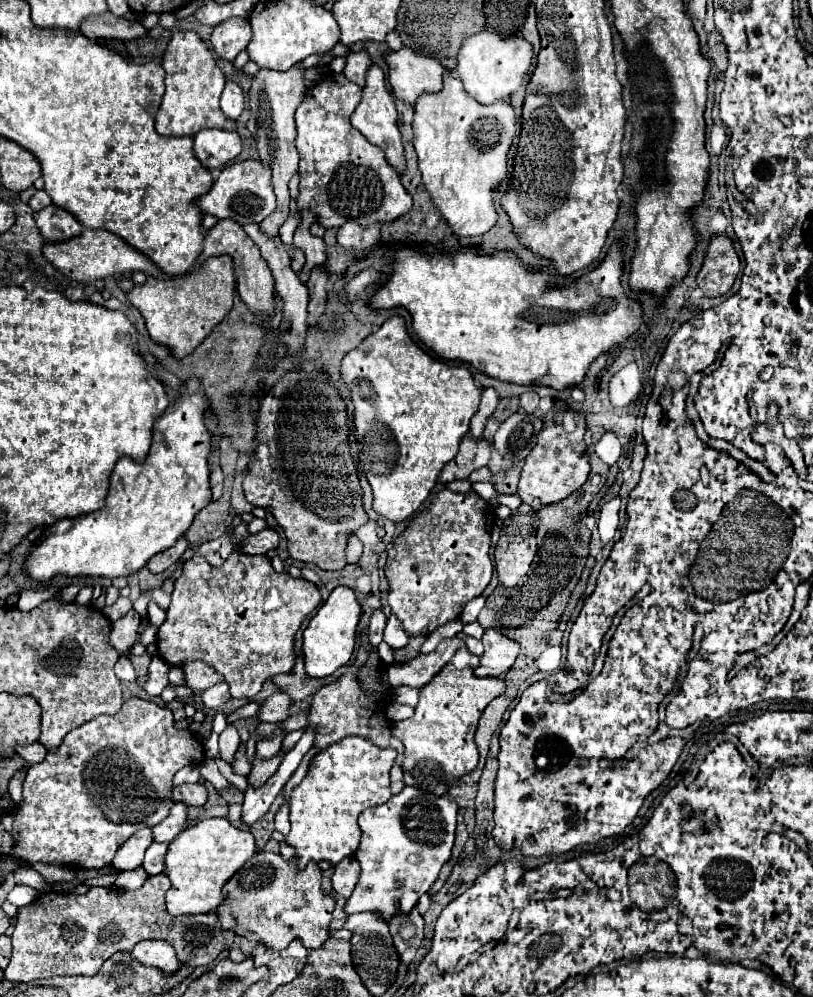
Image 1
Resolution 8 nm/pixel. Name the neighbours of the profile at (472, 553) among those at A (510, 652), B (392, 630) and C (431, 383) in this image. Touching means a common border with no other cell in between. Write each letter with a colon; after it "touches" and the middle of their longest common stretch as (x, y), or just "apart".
A: apart
B: touches (401, 624)
C: touches (419, 507)

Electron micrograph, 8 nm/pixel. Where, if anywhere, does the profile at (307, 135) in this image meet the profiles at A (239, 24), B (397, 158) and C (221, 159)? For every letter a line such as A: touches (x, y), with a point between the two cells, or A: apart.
A: apart
B: touches (368, 139)
C: apart

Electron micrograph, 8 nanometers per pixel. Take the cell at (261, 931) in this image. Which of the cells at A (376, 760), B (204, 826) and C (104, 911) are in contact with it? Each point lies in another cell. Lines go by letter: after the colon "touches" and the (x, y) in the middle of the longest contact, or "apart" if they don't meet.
A: touches (304, 868)
B: touches (231, 877)
C: touches (222, 926)

